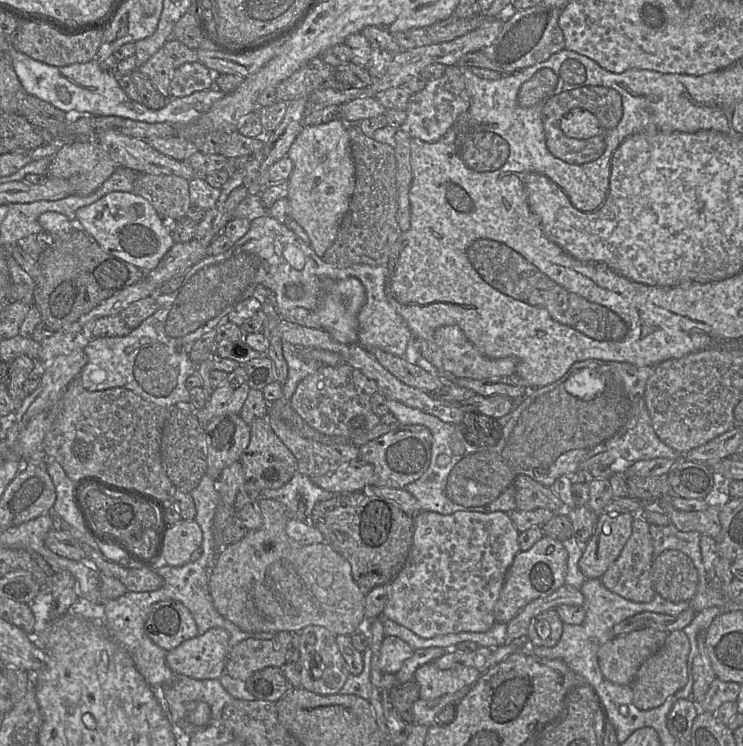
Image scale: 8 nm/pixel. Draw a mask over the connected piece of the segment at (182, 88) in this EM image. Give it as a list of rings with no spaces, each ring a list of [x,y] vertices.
[[[199,61],[185,63],[175,70],[170,81],[169,94],[172,98],[180,98],[213,86],[214,73],[205,65]]]

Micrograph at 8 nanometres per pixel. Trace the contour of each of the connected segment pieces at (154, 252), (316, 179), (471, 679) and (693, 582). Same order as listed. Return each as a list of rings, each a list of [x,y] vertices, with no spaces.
[[[110,192],[94,203],[79,208],[74,224],[91,235],[107,254],[144,272],[154,269],[175,244],[172,234],[162,225],[161,216],[147,200],[133,192]]]
[[[340,117],[328,123],[302,127],[287,153],[293,163],[286,197],[290,216],[305,231],[311,248],[319,257],[335,240],[354,192],[355,173],[347,127]]]
[[[433,662],[420,666],[412,681],[419,685],[419,698],[433,700],[452,694],[466,686],[472,686],[481,673],[473,667],[439,669]]]
[[[666,550],[652,562],[651,580],[656,594],[678,603],[696,594],[699,576],[692,560],[679,550]]]

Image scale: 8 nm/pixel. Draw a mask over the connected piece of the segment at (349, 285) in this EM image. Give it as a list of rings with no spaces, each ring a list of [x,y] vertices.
[[[355,277],[325,283],[325,291],[320,296],[317,307],[311,311],[314,322],[337,342],[358,343],[358,314],[365,303],[365,288]]]

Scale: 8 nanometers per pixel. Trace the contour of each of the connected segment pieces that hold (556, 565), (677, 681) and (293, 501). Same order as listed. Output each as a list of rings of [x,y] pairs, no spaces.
[[[543,536],[529,550],[520,551],[509,567],[500,595],[494,606],[494,618],[497,623],[508,623],[530,602],[548,596],[565,584],[568,553],[562,543]]]
[[[675,630],[668,634],[663,646],[641,665],[630,685],[633,691],[633,704],[639,710],[650,710],[662,705],[669,696],[685,686],[689,652],[690,642],[687,635],[683,630]]]
[[[296,473],[293,478],[284,486],[276,490],[262,490],[259,498],[268,498],[285,505],[291,517],[298,512],[298,502],[305,500],[305,523],[310,524],[311,514],[314,506],[324,500],[331,499],[336,494],[326,491],[315,485],[311,478],[300,473]]]

